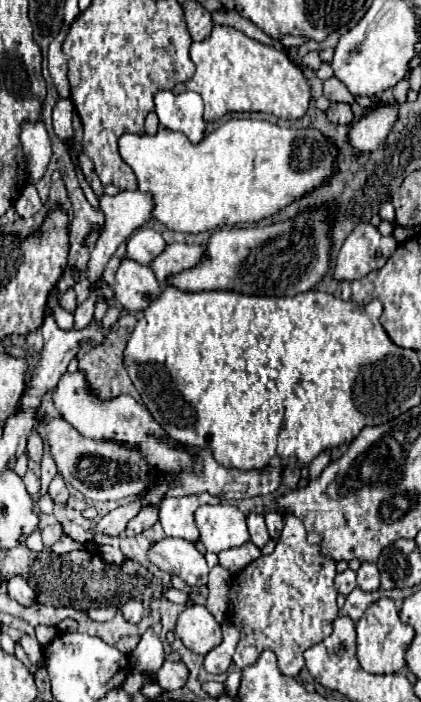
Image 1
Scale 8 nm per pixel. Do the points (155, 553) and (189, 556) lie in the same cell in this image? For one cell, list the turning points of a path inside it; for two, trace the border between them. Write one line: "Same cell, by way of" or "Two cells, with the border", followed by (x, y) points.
Same cell, by way of (171, 555)

